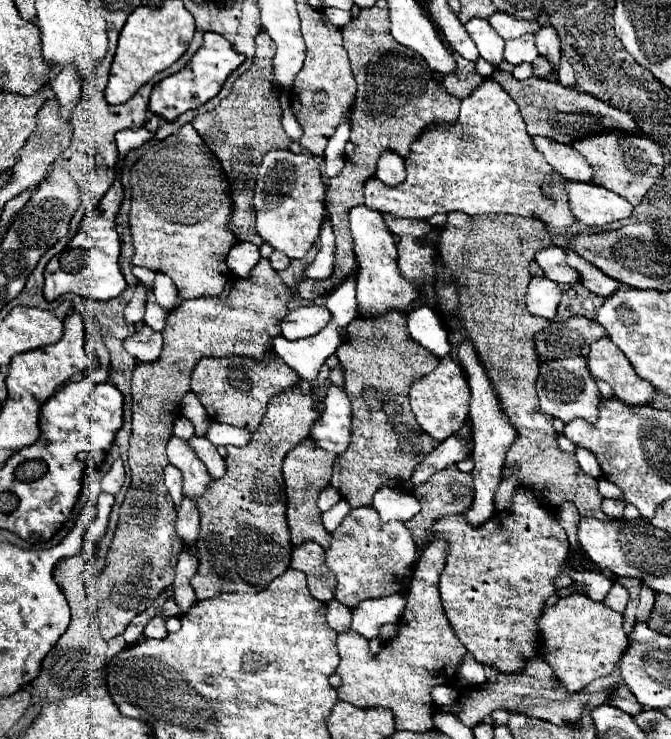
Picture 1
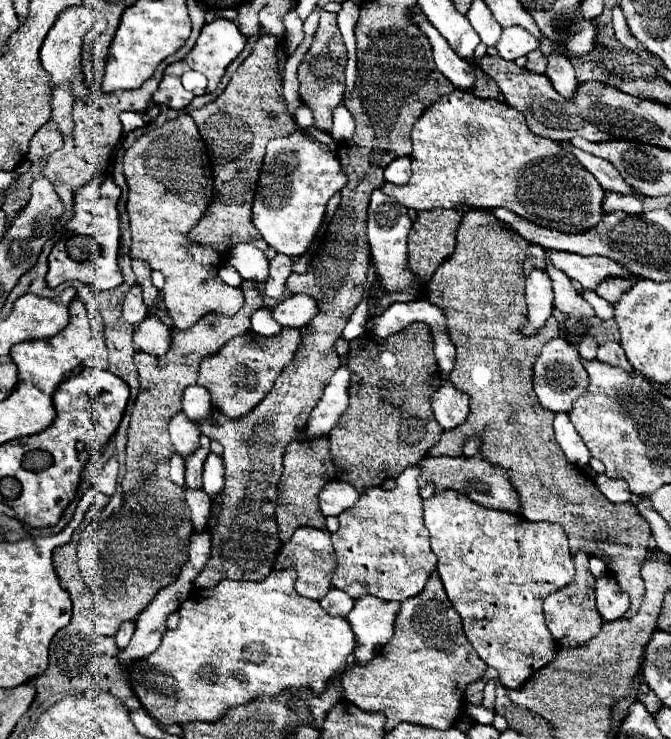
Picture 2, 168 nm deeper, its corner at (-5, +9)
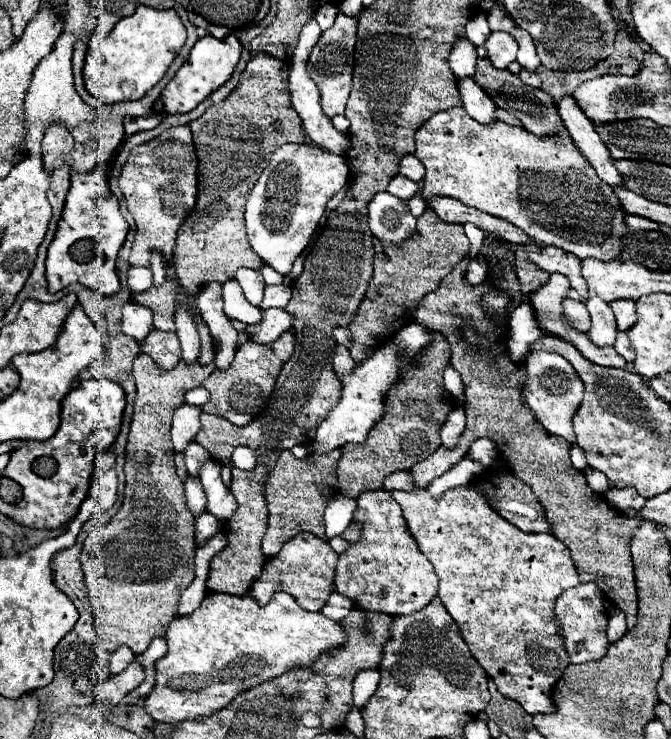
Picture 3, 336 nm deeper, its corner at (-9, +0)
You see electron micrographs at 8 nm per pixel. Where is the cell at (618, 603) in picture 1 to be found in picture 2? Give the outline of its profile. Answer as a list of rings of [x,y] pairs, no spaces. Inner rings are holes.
[[[599,577],[595,585],[597,593],[597,611],[603,621],[617,621],[629,609],[629,595],[611,577]]]

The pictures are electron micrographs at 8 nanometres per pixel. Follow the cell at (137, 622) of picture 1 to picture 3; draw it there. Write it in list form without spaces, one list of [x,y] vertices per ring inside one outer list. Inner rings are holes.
[[[119,646],[119,648],[111,654],[111,666],[109,666],[109,672],[111,672],[111,674],[123,672],[123,668],[127,668],[127,664],[129,664],[133,658],[135,658],[135,654],[131,652],[131,648]]]

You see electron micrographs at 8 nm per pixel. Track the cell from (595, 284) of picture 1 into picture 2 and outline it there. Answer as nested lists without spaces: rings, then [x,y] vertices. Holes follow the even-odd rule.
[[[605,279],[599,285],[597,295],[615,305],[619,301],[619,295],[623,295],[623,291],[629,291],[633,285],[635,285],[633,279]]]

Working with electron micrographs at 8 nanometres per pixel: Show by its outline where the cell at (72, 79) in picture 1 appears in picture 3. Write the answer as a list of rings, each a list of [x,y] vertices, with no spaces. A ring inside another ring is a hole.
[[[51,124],[51,128],[47,128],[45,138],[43,138],[43,162],[45,168],[51,172],[55,168],[59,168],[67,156],[73,152],[73,136],[71,130],[65,128],[63,124]]]

